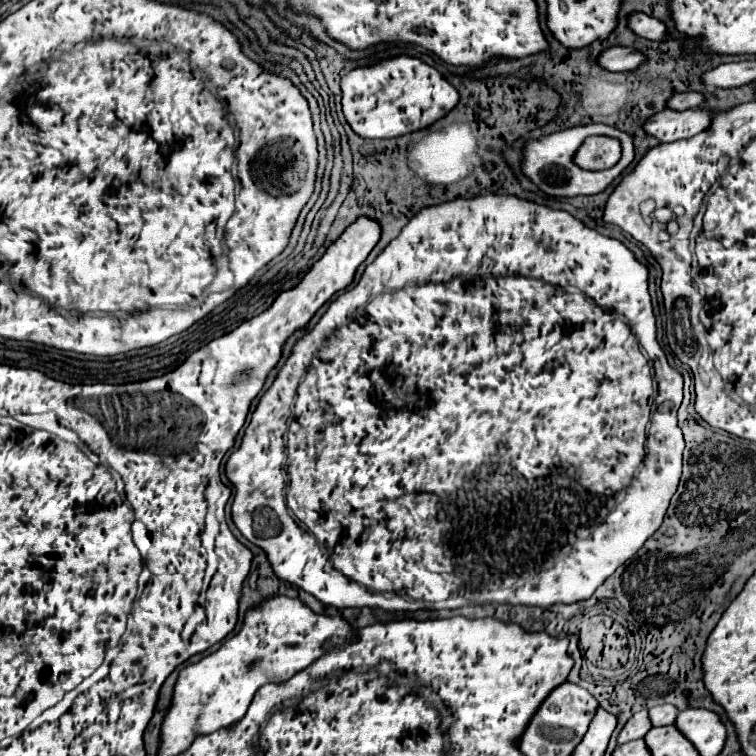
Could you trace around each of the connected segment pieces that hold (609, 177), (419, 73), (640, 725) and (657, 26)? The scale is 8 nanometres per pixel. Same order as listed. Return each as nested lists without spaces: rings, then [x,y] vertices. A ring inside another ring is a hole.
[[[588,124],[588,126],[576,126],[576,128],[568,128],[568,130],[562,130],[562,132],[554,132],[550,136],[544,136],[540,140],[532,140],[526,144],[524,148],[524,174],[546,194],[550,196],[578,196],[578,194],[584,194],[584,196],[590,196],[590,194],[598,194],[602,190],[606,190],[612,180],[616,180],[622,170],[634,160],[634,144],[632,144],[632,136],[626,134],[626,132],[620,132],[618,128],[612,128],[612,126],[606,126],[606,124]],[[596,134],[602,134],[602,136],[616,136],[622,144],[622,158],[616,166],[604,170],[604,172],[588,172],[588,170],[582,170],[580,166],[576,166],[574,162],[574,154],[576,150],[582,146],[582,140],[588,138],[588,136],[596,136]]]
[[[406,54],[354,68],[342,78],[340,86],[344,118],[362,138],[398,138],[424,130],[444,118],[460,102],[458,90],[448,84],[438,70]]]
[[[634,714],[626,726],[622,728],[620,736],[618,736],[618,744],[626,744],[630,740],[638,740],[644,738],[644,734],[648,734],[648,730],[652,728],[652,722],[648,718],[648,714]]]
[[[632,14],[632,18],[630,18],[630,28],[632,28],[638,36],[642,36],[642,38],[646,38],[646,40],[664,42],[664,40],[670,38],[666,24],[660,22],[660,20],[656,20],[656,18],[652,18],[652,16],[646,16],[646,14]]]

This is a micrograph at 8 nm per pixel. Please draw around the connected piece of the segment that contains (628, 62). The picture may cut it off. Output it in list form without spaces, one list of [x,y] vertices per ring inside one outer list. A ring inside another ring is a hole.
[[[614,46],[614,48],[604,50],[602,56],[598,58],[598,62],[600,62],[600,66],[604,66],[606,70],[612,70],[612,72],[632,72],[646,62],[646,56],[634,48]]]

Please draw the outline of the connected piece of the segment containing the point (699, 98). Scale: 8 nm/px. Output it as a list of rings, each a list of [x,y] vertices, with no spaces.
[[[684,92],[684,94],[674,94],[668,100],[668,108],[674,110],[688,110],[688,108],[698,108],[706,100],[704,94],[700,92]]]

